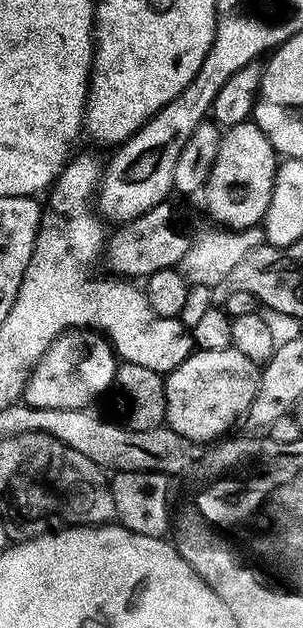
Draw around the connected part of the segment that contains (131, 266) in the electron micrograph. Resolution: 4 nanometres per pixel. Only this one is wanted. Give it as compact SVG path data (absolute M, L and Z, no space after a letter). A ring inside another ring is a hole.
M164 202L153 206L145 214L126 221L115 232L115 237L105 244L105 261L112 268L112 273L123 278L146 278L157 270L165 270L182 265L185 254L193 239L191 224L171 205Z

